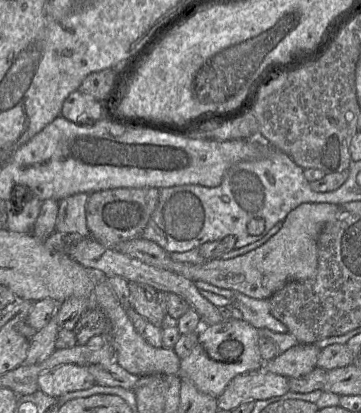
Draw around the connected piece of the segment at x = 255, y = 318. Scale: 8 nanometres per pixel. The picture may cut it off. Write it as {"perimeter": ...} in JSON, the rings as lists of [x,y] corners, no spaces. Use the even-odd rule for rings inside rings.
{"perimeter":[[[206,290],[200,292],[217,308],[232,305],[239,309],[242,319],[258,330],[265,328],[277,333],[288,333],[287,327],[271,314],[270,309],[264,302],[240,294],[236,294],[235,298],[226,298]]]}

